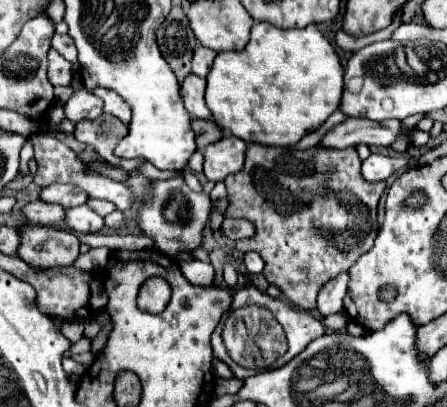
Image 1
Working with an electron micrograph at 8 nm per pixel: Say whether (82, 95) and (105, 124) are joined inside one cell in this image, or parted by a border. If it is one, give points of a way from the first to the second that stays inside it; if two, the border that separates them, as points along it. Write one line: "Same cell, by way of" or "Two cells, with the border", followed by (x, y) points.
Two cells, with the border (76, 123), (80, 122), (81, 120), (96, 120), (101, 114), (104, 113)

